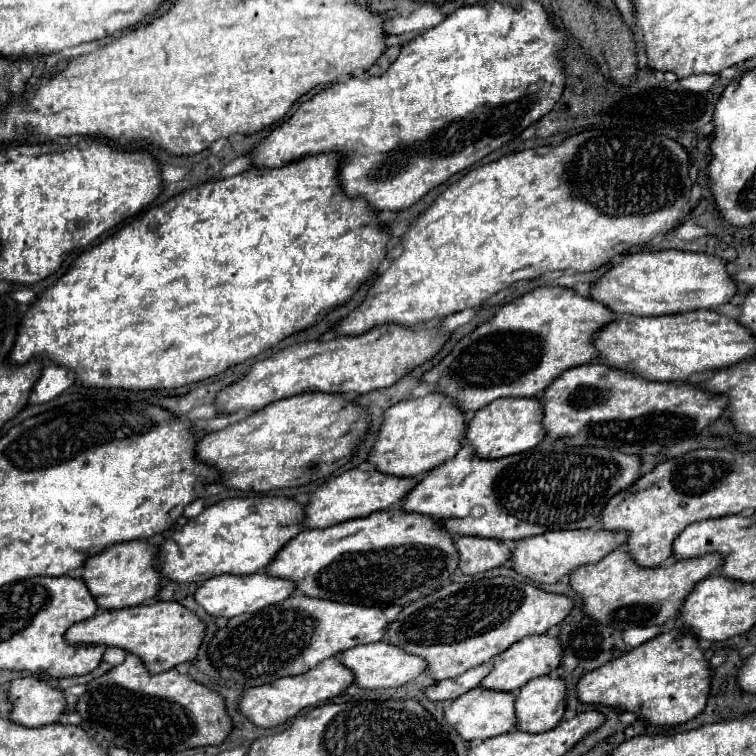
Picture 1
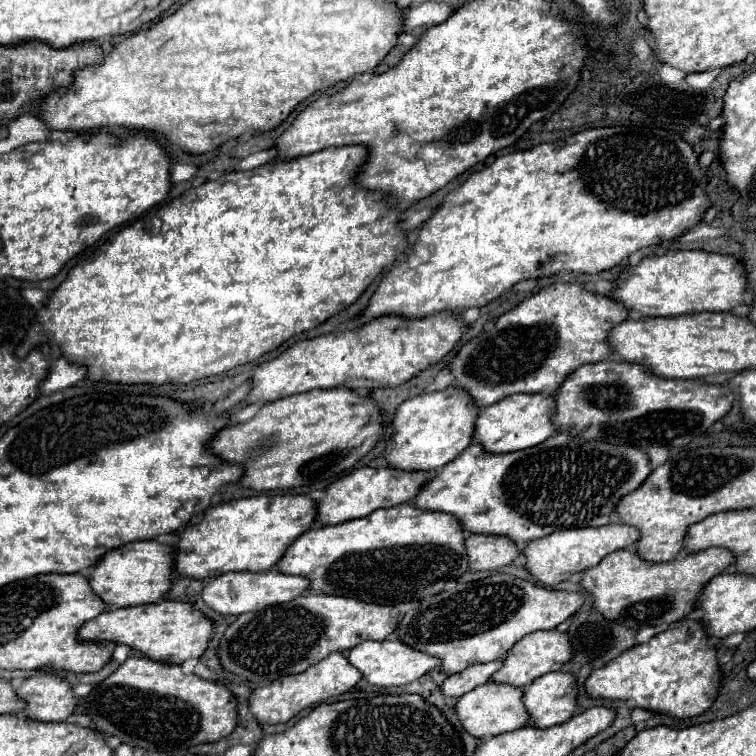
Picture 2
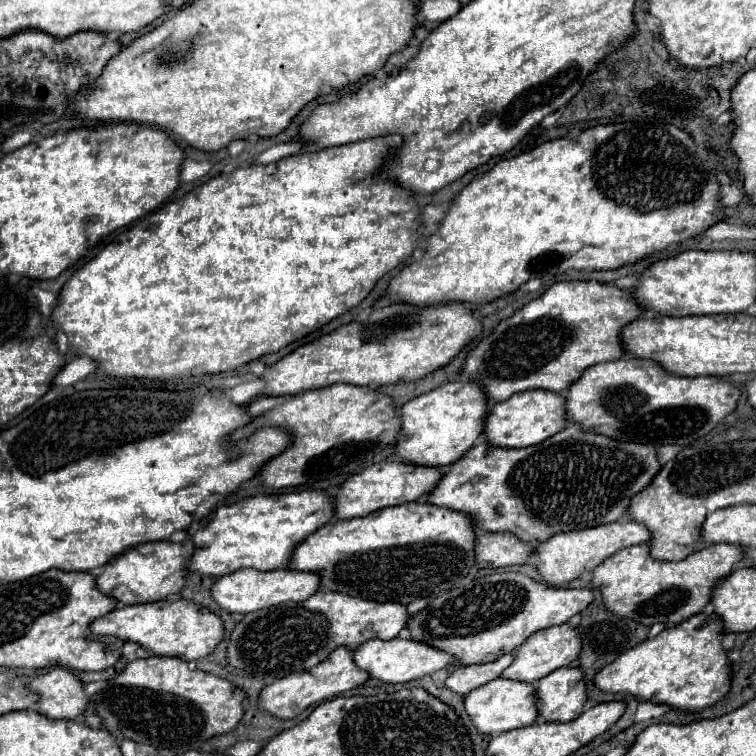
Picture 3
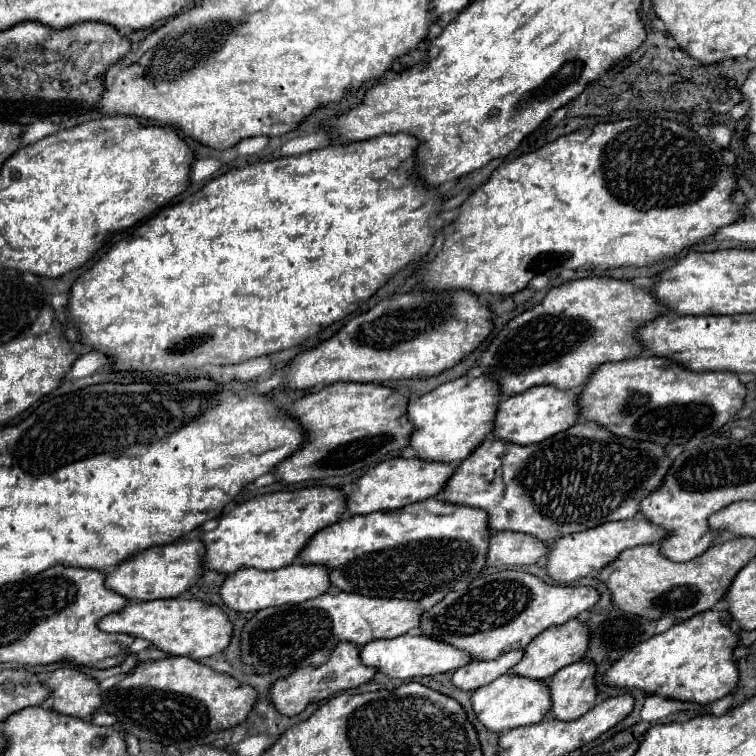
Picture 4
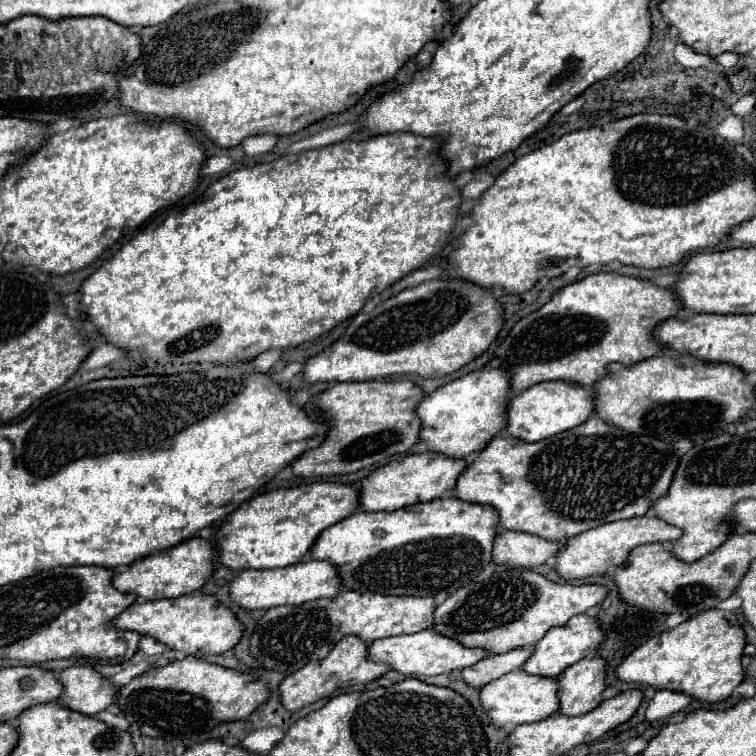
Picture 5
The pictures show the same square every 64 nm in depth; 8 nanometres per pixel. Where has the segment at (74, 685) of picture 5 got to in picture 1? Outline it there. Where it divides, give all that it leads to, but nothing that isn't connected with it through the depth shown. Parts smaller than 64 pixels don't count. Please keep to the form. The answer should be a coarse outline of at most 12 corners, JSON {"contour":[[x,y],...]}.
{"contour":[[36,676],[12,680],[8,718],[22,726],[58,722],[64,692]]}

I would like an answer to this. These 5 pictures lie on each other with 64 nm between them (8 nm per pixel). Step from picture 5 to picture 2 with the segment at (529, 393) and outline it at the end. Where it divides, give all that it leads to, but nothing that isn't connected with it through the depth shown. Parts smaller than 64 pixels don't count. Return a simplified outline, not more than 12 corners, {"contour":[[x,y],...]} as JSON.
{"contour":[[512,394],[484,410],[486,452],[532,448],[552,434],[554,396]]}

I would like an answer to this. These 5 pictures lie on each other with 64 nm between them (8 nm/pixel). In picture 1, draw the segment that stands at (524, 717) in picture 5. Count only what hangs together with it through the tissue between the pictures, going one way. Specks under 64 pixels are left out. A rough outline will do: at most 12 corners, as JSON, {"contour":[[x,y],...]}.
{"contour":[[478,686],[446,706],[470,742],[516,728],[514,692]]}

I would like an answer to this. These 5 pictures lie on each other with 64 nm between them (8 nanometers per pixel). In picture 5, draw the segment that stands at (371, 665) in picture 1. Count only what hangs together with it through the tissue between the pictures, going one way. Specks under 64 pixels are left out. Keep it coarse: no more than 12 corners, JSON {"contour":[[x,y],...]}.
{"contour":[[434,630],[370,644],[374,662],[404,676],[472,666],[488,650]]}

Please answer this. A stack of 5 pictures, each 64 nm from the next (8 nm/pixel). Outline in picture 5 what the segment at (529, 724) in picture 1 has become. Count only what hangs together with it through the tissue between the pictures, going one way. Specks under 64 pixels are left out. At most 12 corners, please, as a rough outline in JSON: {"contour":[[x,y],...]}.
{"contour":[[606,660],[572,664],[560,678],[560,714],[580,716],[602,702]]}

